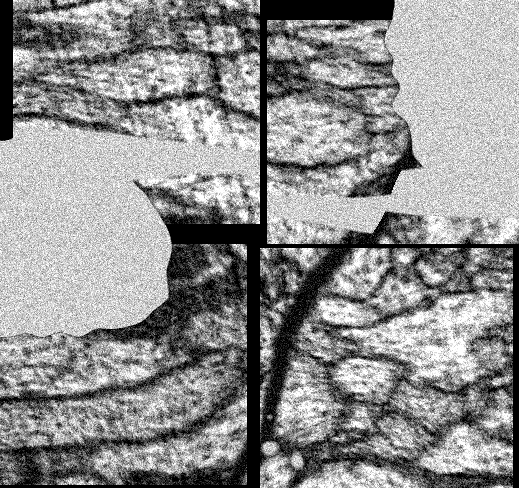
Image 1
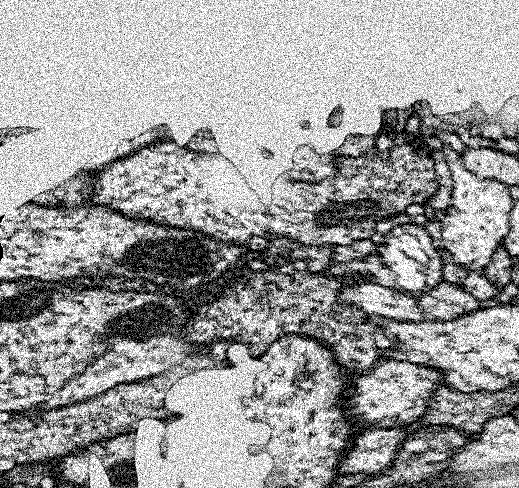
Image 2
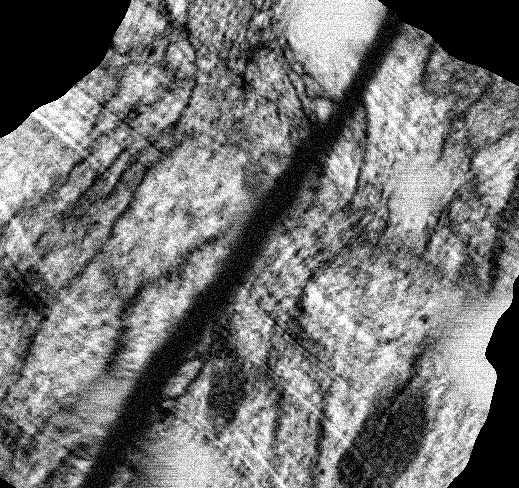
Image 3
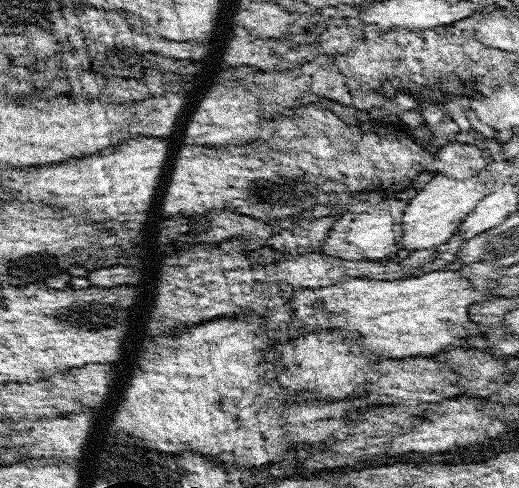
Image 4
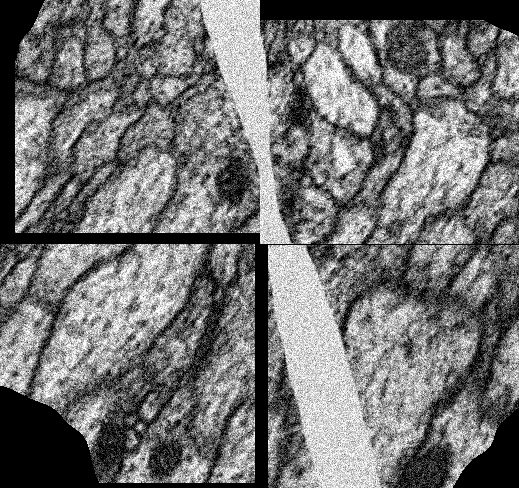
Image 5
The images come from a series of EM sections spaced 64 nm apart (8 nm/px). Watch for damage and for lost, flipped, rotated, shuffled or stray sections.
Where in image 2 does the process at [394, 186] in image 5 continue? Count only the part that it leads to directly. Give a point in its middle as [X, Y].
[479, 352]

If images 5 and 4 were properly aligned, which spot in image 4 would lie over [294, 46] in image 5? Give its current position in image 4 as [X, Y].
[449, 156]

